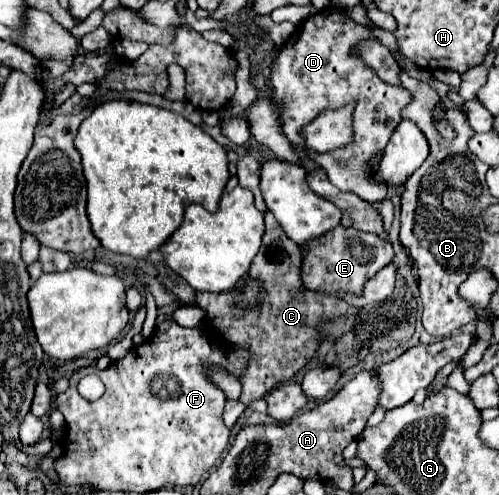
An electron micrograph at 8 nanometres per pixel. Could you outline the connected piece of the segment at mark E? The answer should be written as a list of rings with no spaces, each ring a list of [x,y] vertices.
[[[338,224],[330,232],[308,240],[302,246],[302,266],[300,276],[308,290],[326,292],[336,298],[344,298],[346,294],[362,294],[362,286],[372,278],[382,266],[392,262],[394,248],[390,242],[380,242],[374,234],[364,234],[356,228],[346,228]]]

